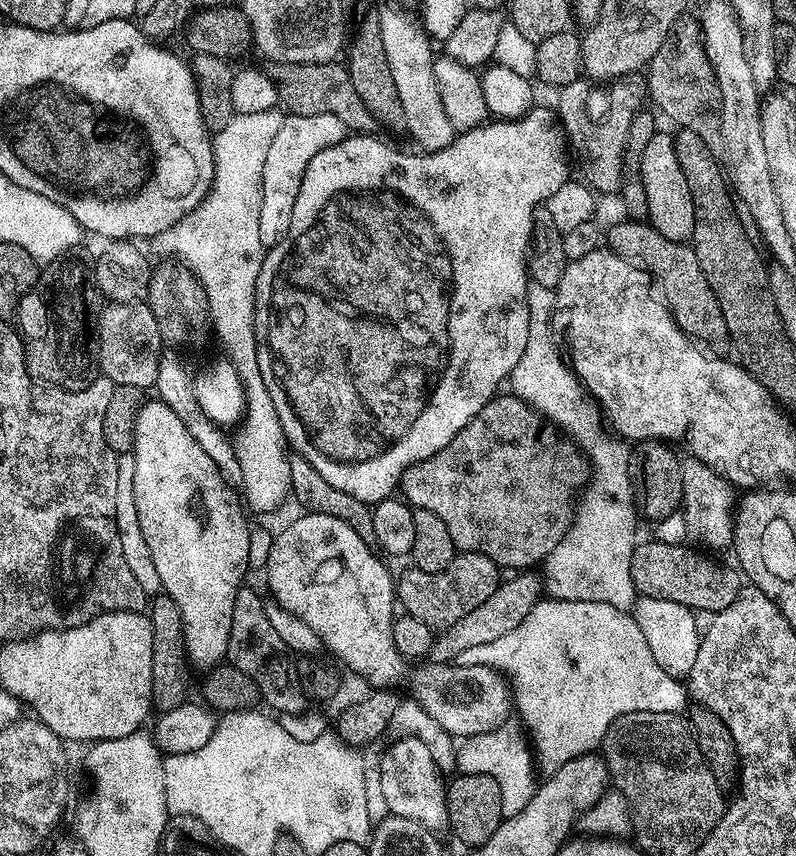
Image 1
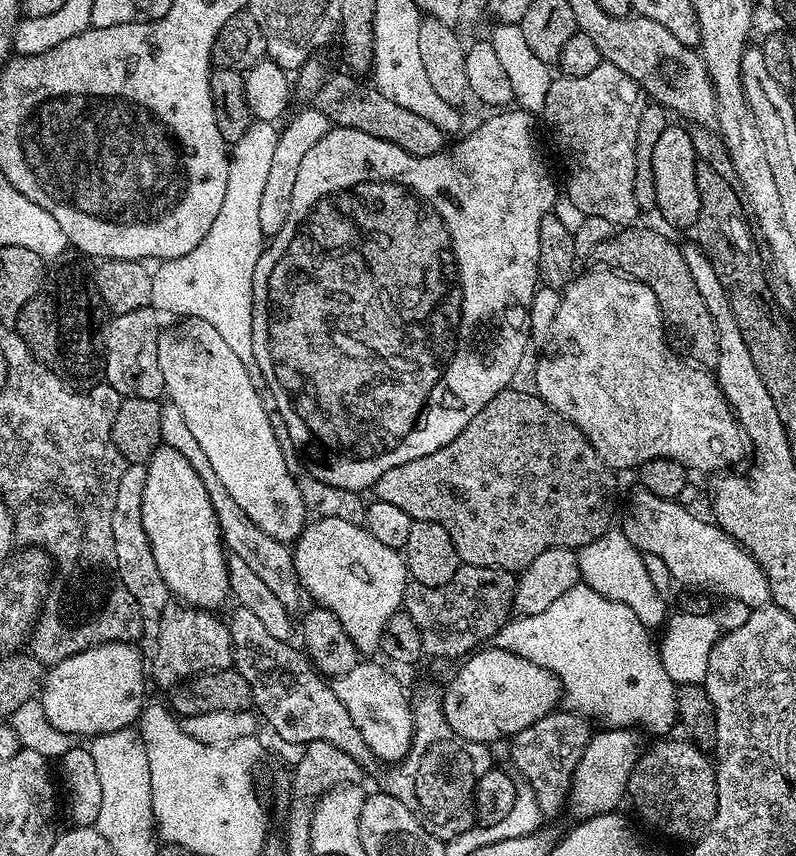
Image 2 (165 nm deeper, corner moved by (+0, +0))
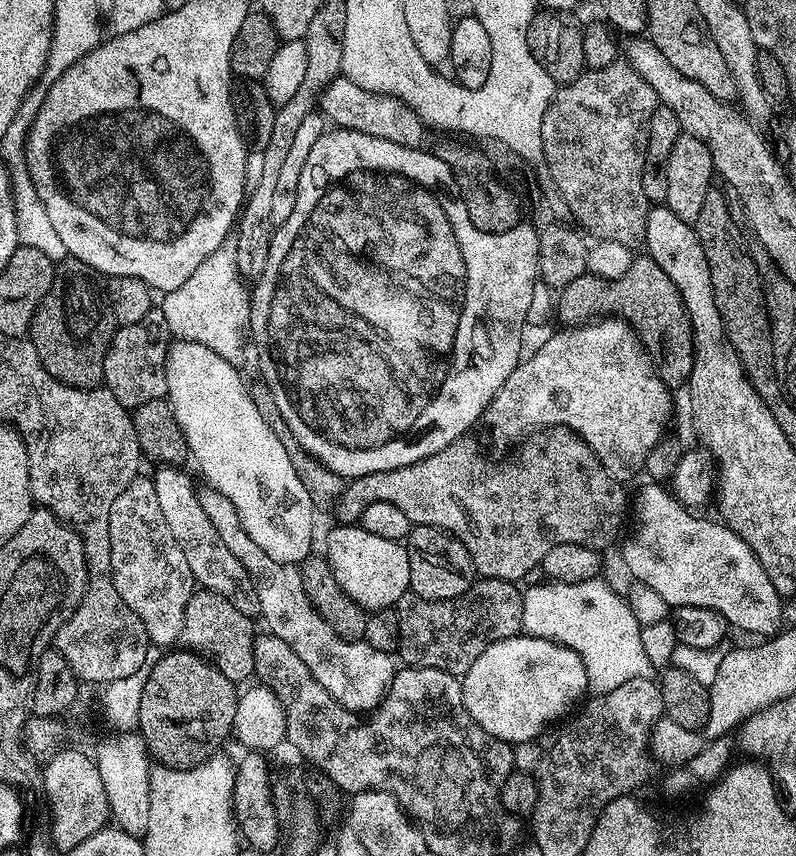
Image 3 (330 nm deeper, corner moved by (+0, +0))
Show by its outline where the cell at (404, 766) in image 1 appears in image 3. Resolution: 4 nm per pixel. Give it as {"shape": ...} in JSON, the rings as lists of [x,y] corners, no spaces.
{"shape":[[[207,486],[197,487],[196,497],[198,502],[202,502],[202,510],[206,510],[206,518],[214,522],[218,538],[226,542],[230,554],[234,554],[234,558],[238,558],[238,562],[242,562],[250,574],[261,604],[260,616],[268,623],[267,631],[282,638],[282,642],[286,642],[286,646],[290,646],[290,650],[294,650],[294,654],[306,662],[306,670],[310,670],[321,686],[349,711],[368,714],[379,708],[388,694],[388,687],[396,678],[397,661],[389,653],[374,650],[374,646],[367,644],[364,639],[343,640],[314,610],[306,590],[302,590],[299,567],[274,562],[274,558],[270,558],[270,554],[266,554],[266,550],[262,550],[262,546],[258,546],[250,534],[246,534],[238,518],[238,510],[230,498]]]}

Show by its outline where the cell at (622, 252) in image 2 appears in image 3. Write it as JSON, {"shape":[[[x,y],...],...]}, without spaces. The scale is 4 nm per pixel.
{"shape":[[[647,254],[637,255],[630,270],[617,280],[604,280],[591,274],[574,278],[570,286],[559,289],[558,312],[559,308],[559,323],[564,326],[575,326],[601,314],[617,314],[627,320],[649,353],[658,357],[660,377],[669,386],[683,385],[692,373],[696,353],[692,347],[692,323],[688,320],[688,311],[666,270]]]}

